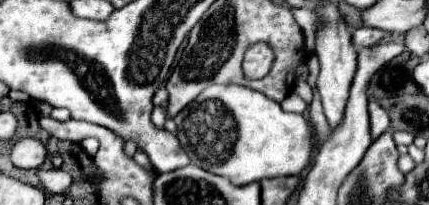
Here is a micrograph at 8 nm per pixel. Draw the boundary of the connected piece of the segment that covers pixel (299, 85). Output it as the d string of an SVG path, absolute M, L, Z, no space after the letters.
M296 81L293 91L298 94L308 105L312 101L313 91L306 81Z

